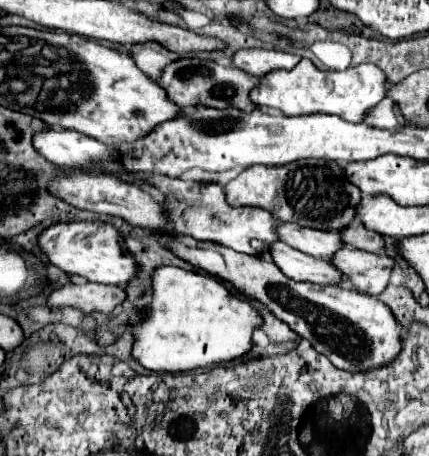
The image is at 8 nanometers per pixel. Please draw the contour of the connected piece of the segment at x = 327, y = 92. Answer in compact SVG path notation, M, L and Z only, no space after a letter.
M300 59L290 71L276 69L260 77L260 83L250 91L250 101L258 107L278 109L284 115L308 115L310 111L320 111L338 115L350 123L362 123L364 113L386 97L384 83L386 77L376 65L362 63L344 71L320 71L310 59Z

